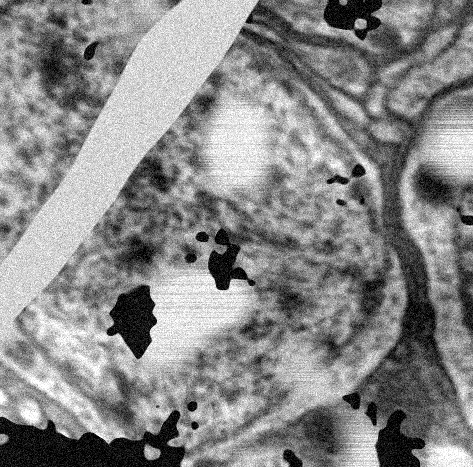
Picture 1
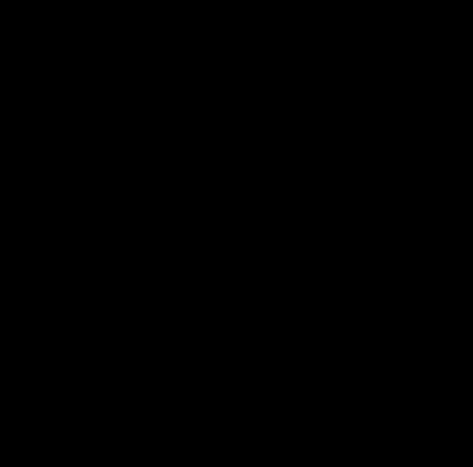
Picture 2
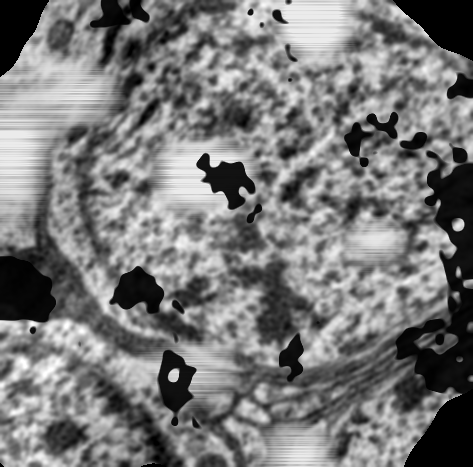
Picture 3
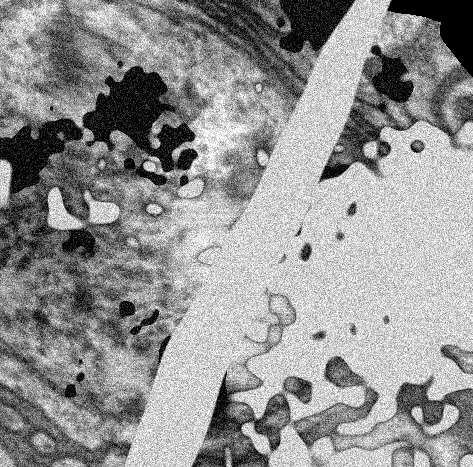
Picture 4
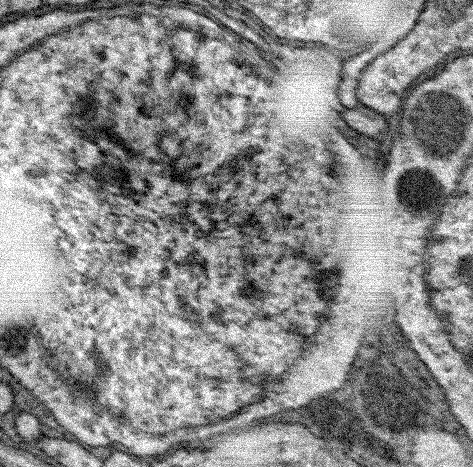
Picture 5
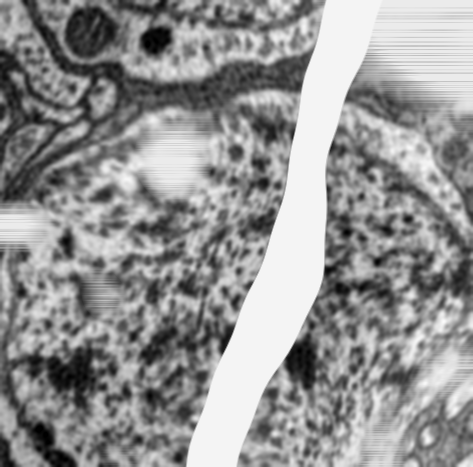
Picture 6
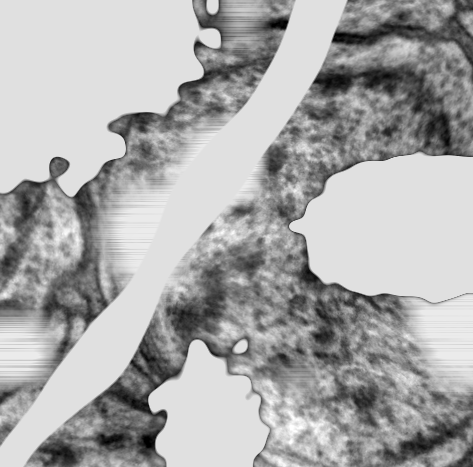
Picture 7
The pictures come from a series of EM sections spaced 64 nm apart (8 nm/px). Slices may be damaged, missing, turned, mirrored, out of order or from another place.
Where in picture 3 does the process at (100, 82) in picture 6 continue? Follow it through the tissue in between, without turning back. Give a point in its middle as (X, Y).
(213, 405)

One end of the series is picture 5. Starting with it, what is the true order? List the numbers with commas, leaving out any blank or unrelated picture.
5, 1, 6, 4, 7, 3

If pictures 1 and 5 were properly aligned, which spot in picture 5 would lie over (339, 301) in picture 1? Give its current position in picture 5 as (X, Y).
(295, 290)

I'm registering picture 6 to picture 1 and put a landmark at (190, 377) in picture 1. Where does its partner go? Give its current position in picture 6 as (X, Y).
(396, 304)

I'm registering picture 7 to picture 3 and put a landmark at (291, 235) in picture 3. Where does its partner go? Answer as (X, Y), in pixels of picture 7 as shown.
(273, 294)

